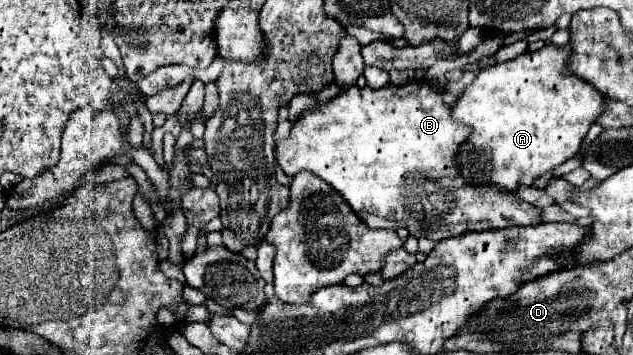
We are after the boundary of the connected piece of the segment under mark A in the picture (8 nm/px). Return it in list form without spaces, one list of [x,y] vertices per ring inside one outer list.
[[[546,44],[542,50],[524,52],[514,60],[480,70],[478,78],[466,88],[458,104],[452,108],[454,120],[474,128],[472,138],[460,148],[460,172],[464,180],[516,192],[520,186],[532,186],[536,178],[580,152],[588,128],[604,112],[604,94],[600,94],[600,90],[590,82],[568,74],[568,70],[564,70],[564,62],[568,62],[568,48]]]

